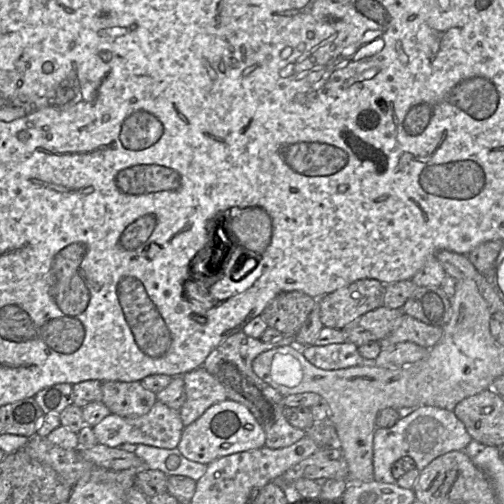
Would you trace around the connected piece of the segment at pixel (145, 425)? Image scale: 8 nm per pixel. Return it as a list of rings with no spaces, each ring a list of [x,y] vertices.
[[[157,400],[150,411],[142,416],[125,418],[111,413],[92,428],[98,444],[109,447],[130,443],[173,449],[177,447],[184,427],[180,412]]]

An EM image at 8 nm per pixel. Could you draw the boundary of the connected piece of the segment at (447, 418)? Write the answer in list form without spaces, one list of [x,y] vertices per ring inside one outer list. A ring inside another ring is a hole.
[[[422,406],[397,410],[400,419],[390,428],[377,428],[373,442],[374,480],[382,483],[397,484],[393,477],[392,466],[403,457],[410,457],[420,472],[434,459],[451,451],[465,451],[472,441],[464,424],[452,410]]]

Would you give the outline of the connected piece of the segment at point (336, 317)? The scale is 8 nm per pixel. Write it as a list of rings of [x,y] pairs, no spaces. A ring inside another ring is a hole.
[[[362,279],[323,296],[318,300],[322,324],[342,330],[365,313],[383,306],[385,287],[376,279]]]

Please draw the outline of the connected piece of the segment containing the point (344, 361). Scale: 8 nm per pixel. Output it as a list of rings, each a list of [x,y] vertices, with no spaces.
[[[350,342],[300,348],[311,364],[323,370],[341,370],[368,363],[360,356],[358,347]]]

